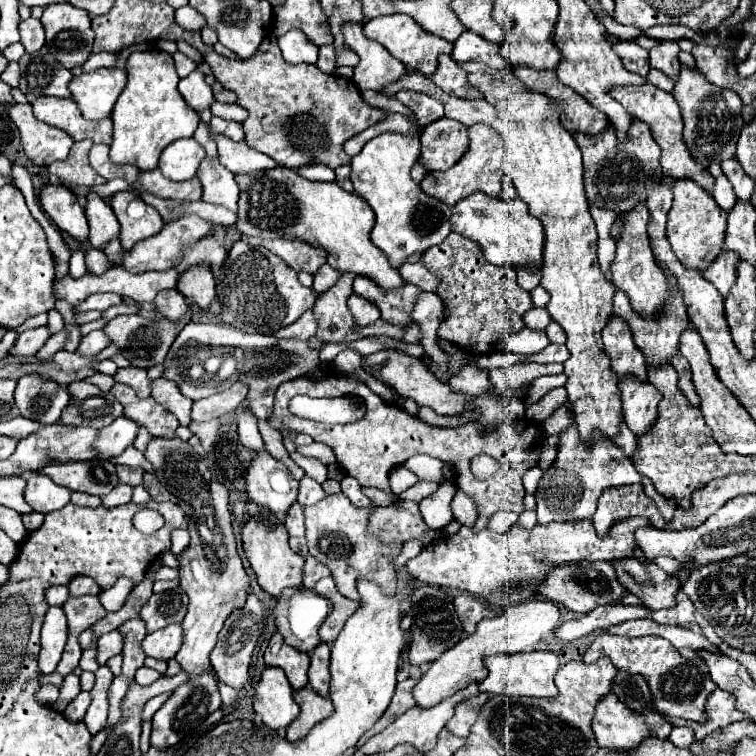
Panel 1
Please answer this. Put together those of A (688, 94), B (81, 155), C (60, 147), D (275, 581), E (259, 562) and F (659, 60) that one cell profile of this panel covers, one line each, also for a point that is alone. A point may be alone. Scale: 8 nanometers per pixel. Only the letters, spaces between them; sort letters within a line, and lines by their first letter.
A
B
C
D E
F

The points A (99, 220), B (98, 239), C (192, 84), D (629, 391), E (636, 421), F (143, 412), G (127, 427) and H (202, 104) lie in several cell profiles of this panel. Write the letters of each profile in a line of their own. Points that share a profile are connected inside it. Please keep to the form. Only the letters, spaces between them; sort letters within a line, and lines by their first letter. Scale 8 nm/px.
A B
C H
D E
F
G

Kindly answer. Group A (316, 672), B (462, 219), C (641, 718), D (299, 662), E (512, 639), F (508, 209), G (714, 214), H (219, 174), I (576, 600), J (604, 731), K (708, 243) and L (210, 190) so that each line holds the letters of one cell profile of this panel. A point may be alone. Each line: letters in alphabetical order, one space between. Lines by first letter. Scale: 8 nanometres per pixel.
A
B F
C J
D
E
G K
H L
I

